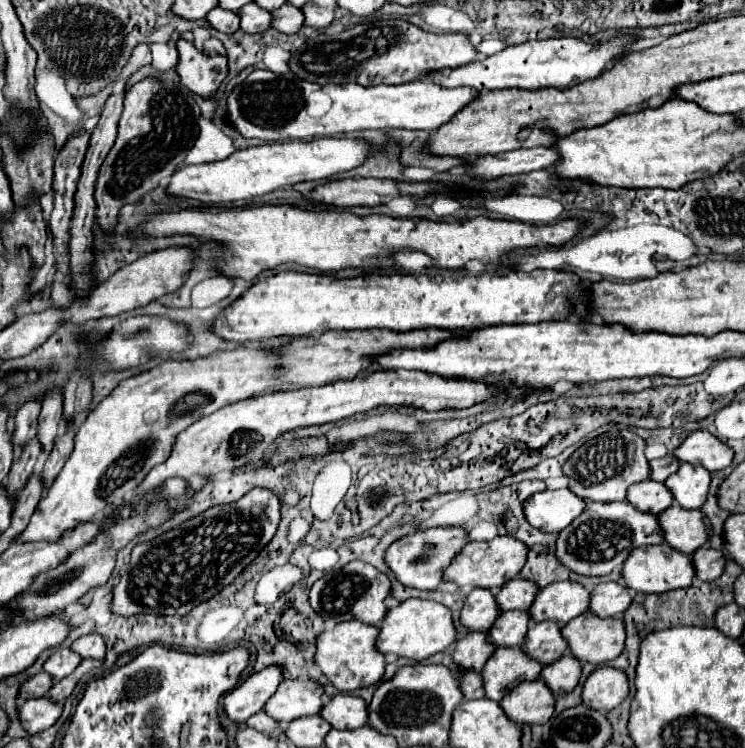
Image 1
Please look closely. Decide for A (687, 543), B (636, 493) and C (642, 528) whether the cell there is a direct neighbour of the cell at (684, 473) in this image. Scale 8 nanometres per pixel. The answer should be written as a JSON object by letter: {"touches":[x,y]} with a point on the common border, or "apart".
{"A":{"touches":[685,508]},"B":{"touches":[669,492]},"C":"apart"}

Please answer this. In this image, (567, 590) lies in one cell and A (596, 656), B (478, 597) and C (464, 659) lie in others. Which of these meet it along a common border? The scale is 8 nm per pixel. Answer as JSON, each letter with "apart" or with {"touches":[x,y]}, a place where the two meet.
{"A":{"touches":[574,617]},"B":"apart","C":"apart"}

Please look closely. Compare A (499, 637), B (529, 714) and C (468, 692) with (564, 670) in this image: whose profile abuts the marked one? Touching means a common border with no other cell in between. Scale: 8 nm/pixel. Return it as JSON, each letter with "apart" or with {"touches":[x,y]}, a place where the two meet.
{"A":"apart","B":{"touches":[547,686]},"C":"apart"}

